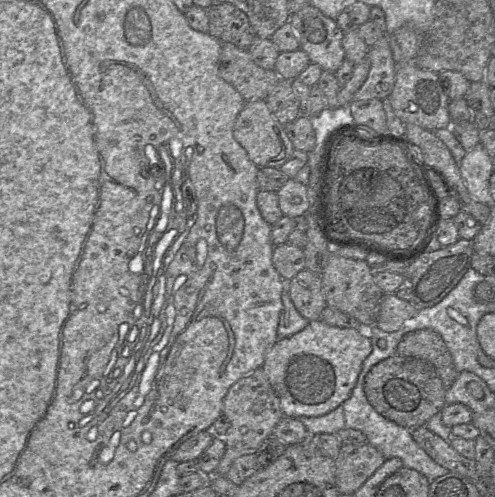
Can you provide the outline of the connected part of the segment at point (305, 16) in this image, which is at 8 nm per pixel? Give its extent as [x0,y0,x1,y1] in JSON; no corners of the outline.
[289,3,345,73]

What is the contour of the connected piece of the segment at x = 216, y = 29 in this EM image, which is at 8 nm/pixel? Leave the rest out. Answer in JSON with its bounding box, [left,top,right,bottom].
[206,2,255,50]

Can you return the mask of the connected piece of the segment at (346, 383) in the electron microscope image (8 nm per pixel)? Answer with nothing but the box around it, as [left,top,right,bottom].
[261,319,372,417]

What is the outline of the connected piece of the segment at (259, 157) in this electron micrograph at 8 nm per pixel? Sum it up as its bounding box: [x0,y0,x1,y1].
[234,100,294,168]

